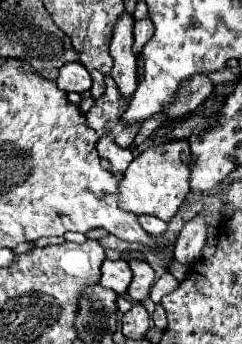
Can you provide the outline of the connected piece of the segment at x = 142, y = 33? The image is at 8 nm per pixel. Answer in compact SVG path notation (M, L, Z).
M150 19L134 21L134 53L142 51L146 41L152 37L152 31L154 31L154 27L152 27Z

